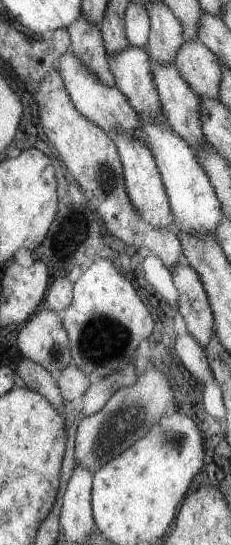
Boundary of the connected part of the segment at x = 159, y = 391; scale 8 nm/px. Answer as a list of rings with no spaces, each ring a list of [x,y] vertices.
[[[149,365],[144,373],[137,376],[136,384],[118,390],[110,397],[106,406],[80,420],[75,439],[74,459],[80,468],[98,472],[106,462],[120,456],[128,450],[136,440],[140,440],[148,430],[169,411],[172,410],[174,391],[168,378],[160,369]]]

